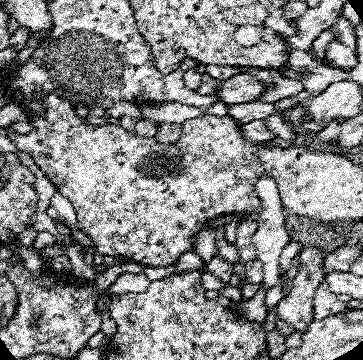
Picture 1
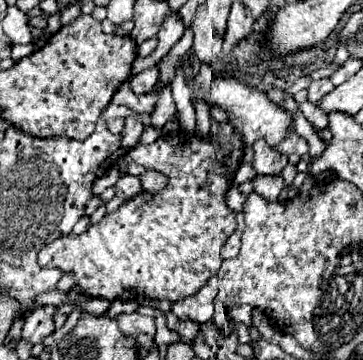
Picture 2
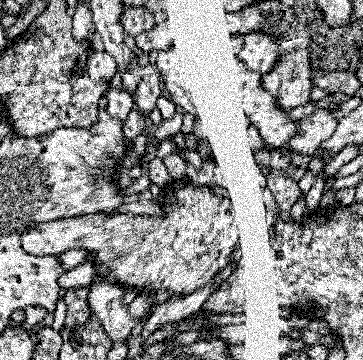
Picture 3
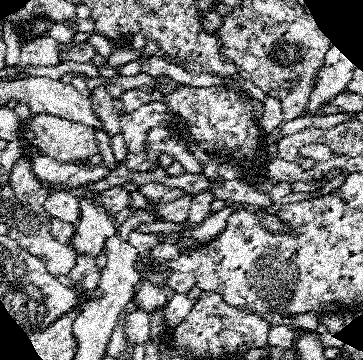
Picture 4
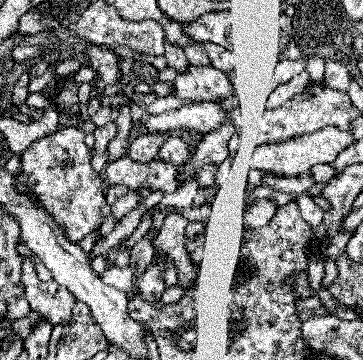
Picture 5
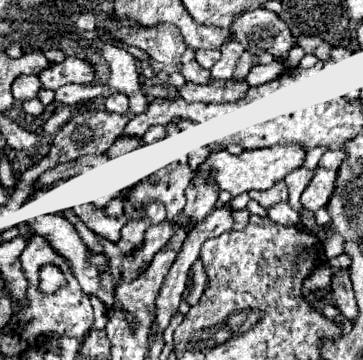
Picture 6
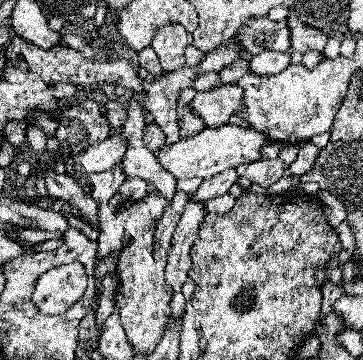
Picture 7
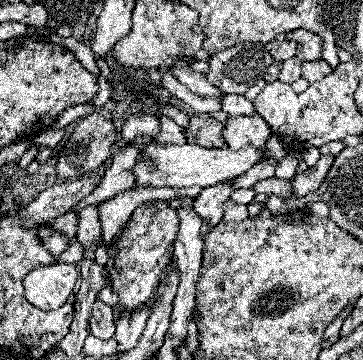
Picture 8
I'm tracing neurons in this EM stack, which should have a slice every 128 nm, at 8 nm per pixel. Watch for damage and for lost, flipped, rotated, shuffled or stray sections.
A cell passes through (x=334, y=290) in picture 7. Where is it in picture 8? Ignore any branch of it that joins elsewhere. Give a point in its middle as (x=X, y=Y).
(x=352, y=322)

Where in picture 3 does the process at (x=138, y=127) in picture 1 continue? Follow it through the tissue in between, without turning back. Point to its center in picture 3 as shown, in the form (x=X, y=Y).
(x=161, y=176)

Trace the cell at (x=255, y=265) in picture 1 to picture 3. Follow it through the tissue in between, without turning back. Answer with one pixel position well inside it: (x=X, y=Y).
(x=316, y=128)

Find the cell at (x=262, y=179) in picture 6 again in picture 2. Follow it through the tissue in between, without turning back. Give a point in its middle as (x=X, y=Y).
(x=360, y=91)

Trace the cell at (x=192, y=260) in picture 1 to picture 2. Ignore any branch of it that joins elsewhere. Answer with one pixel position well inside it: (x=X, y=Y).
(x=236, y=200)

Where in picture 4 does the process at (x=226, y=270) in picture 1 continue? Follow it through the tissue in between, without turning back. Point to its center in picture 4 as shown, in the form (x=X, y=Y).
(x=131, y=99)

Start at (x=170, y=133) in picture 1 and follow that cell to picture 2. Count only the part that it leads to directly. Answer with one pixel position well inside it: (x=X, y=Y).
(x=154, y=182)

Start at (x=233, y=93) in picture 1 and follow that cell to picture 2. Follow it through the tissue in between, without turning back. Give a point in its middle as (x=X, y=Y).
(x=147, y=81)

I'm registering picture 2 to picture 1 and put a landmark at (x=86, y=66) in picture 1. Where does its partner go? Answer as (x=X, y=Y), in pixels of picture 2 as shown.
(x=30, y=201)

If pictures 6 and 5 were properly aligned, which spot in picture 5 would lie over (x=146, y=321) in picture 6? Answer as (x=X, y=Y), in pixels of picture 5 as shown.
(x=132, y=306)

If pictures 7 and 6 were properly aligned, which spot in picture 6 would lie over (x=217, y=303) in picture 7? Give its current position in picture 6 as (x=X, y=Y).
(x=224, y=322)

